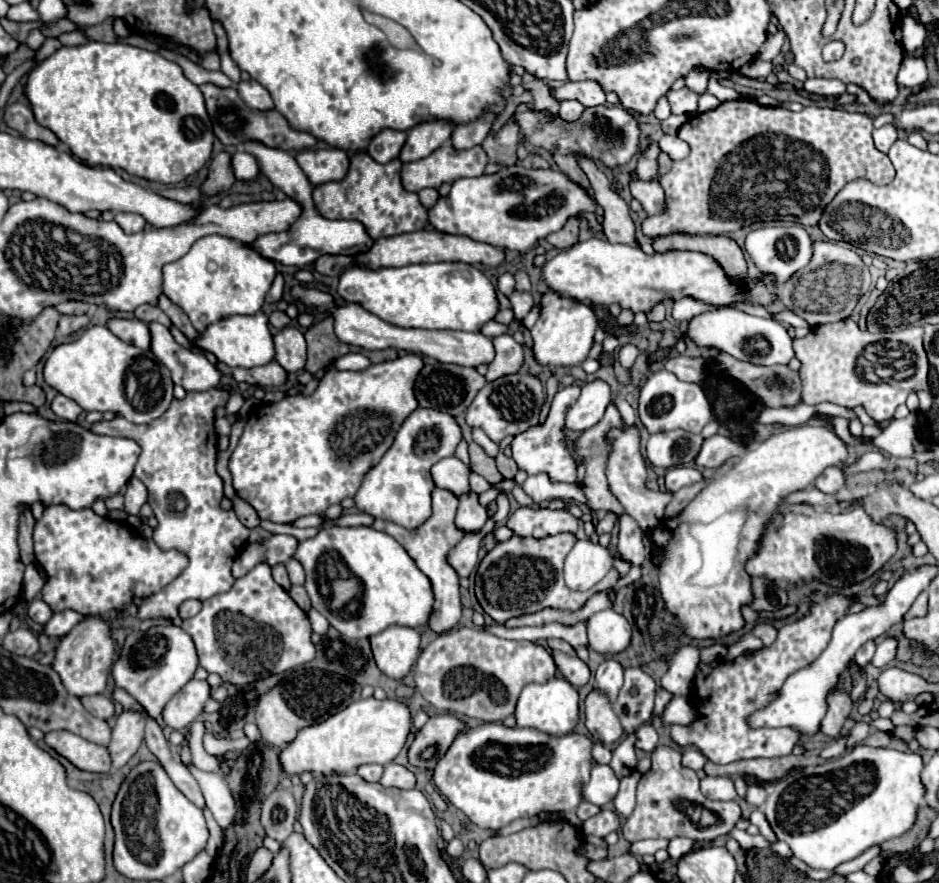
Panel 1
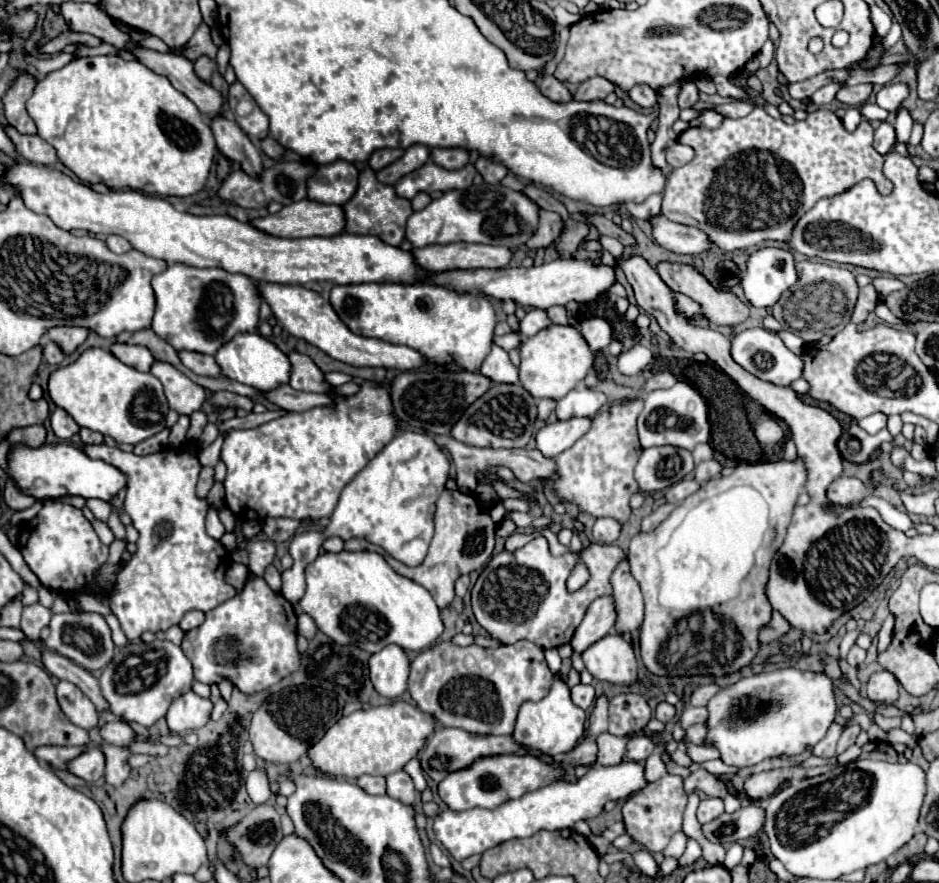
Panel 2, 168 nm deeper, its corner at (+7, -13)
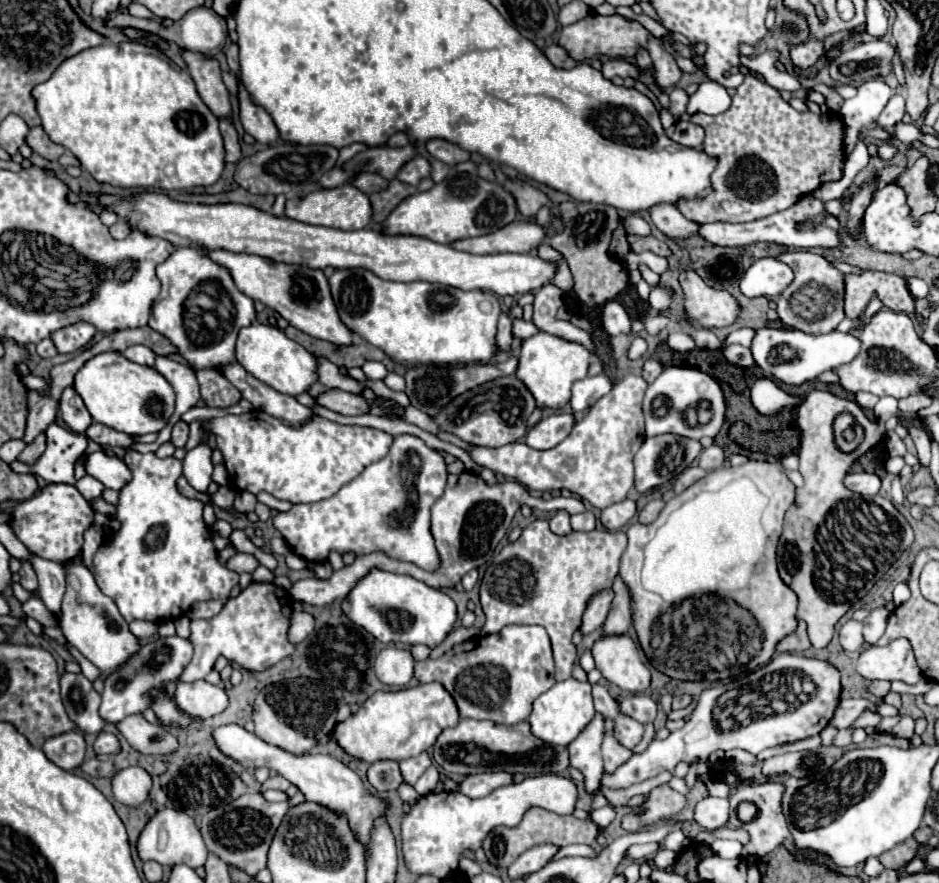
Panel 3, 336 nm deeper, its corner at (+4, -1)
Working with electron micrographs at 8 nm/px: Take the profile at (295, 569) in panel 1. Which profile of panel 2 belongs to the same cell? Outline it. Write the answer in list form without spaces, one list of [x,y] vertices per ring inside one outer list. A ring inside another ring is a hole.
[[[399,431],[343,489],[325,531],[303,531],[291,539],[289,553],[293,557],[293,567],[283,571],[281,595],[285,595],[289,603],[297,603],[303,597],[306,590],[305,567],[319,555],[321,543],[331,535],[345,541],[351,537],[365,537],[367,541],[383,547],[397,561],[411,567],[419,565],[427,555],[427,547],[433,537],[435,501],[445,489],[449,465],[449,455],[435,443],[431,433]]]

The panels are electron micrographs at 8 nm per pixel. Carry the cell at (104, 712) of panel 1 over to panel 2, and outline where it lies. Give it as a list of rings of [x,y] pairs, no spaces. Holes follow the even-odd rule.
[[[115,719],[115,721],[101,725],[99,735],[103,737],[103,741],[107,741],[111,745],[129,745],[135,737],[135,731],[121,719]]]

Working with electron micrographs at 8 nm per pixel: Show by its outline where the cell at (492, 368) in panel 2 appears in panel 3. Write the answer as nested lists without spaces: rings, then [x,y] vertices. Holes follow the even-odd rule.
[[[506,313],[500,315],[496,341],[498,341],[498,349],[500,351],[508,351],[510,349],[510,341],[512,341],[512,319]]]

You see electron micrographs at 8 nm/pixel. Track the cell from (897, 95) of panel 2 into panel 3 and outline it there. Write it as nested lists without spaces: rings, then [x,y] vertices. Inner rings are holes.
[[[876,77],[876,79],[864,81],[858,87],[858,93],[852,99],[846,99],[846,105],[842,105],[842,109],[838,111],[846,132],[844,144],[846,155],[853,151],[860,127],[866,127],[878,119],[890,95],[892,95],[892,89],[884,83],[884,79]]]

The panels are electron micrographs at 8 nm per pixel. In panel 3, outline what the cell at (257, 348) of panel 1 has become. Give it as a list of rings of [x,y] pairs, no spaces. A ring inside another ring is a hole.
[[[252,323],[250,327],[244,327],[238,333],[236,343],[236,359],[238,363],[254,375],[258,381],[266,383],[268,387],[276,389],[278,393],[298,397],[306,393],[314,383],[318,383],[318,357],[310,351],[306,351],[300,343],[288,339],[284,331],[272,325]]]

